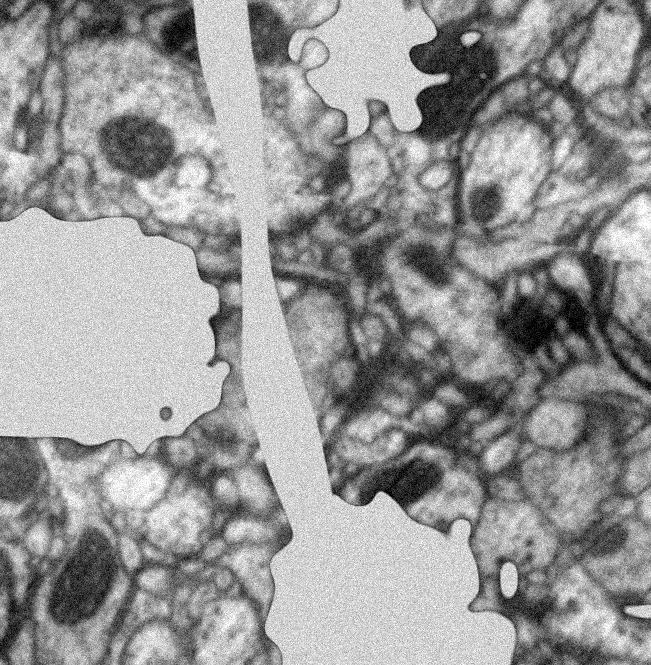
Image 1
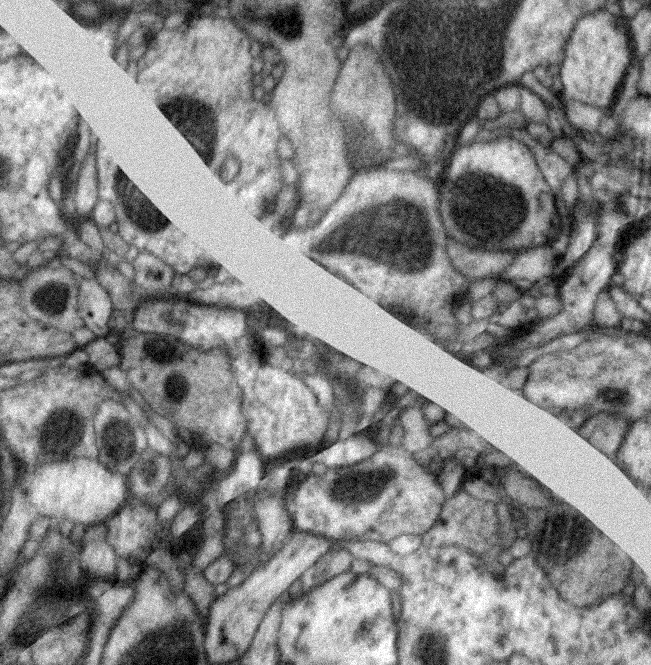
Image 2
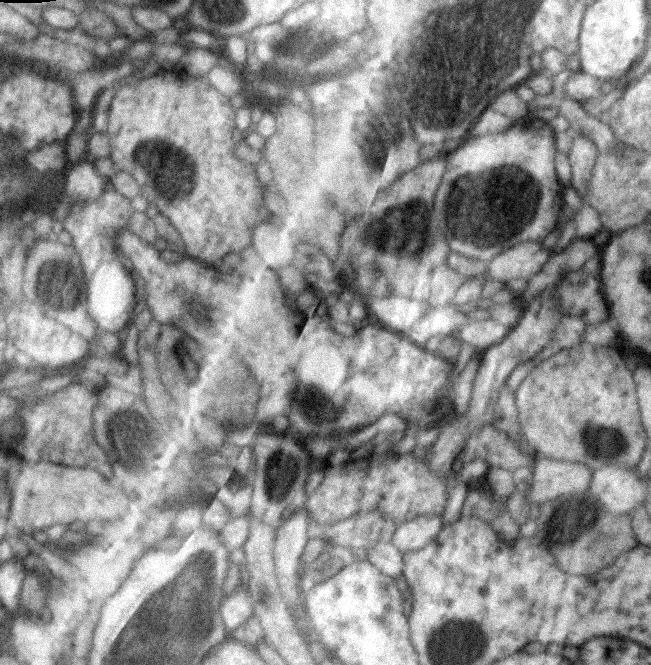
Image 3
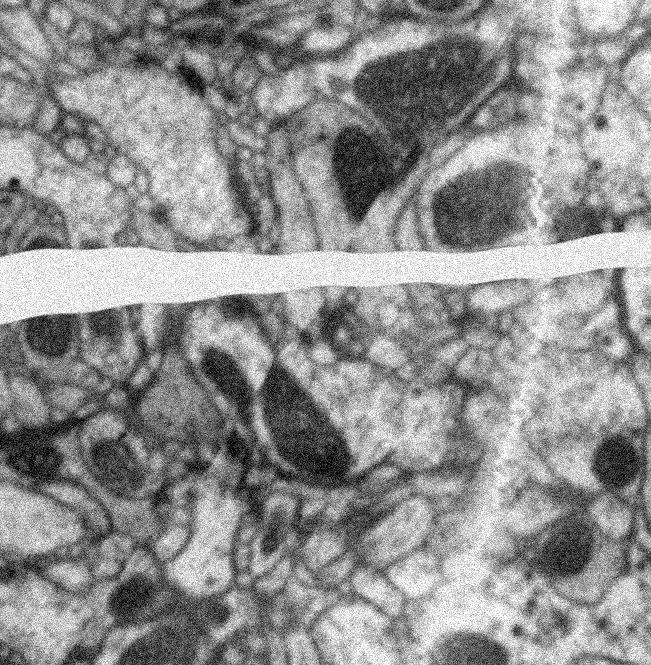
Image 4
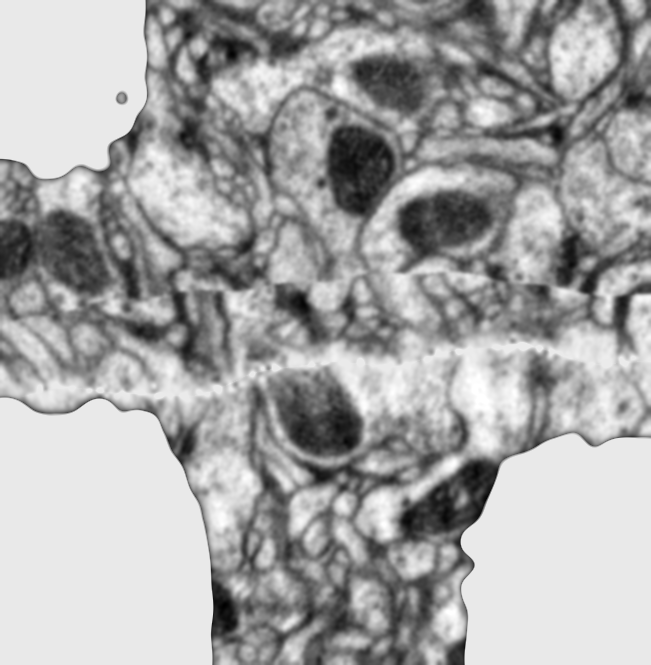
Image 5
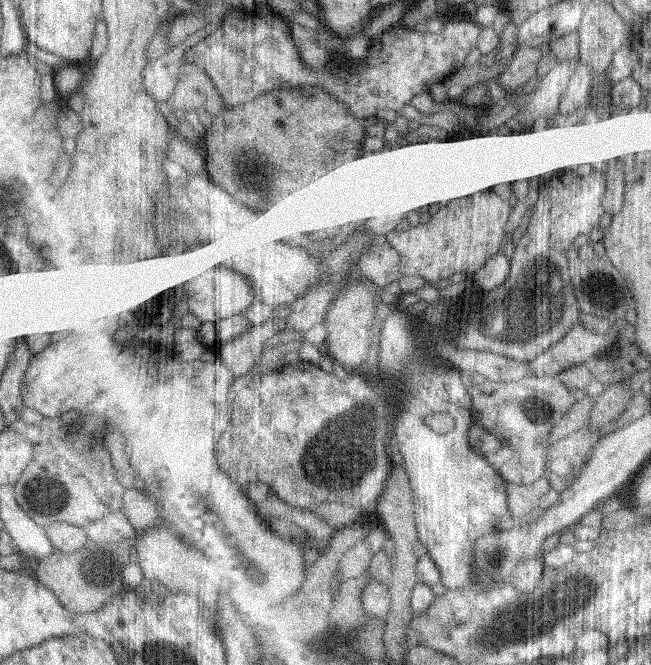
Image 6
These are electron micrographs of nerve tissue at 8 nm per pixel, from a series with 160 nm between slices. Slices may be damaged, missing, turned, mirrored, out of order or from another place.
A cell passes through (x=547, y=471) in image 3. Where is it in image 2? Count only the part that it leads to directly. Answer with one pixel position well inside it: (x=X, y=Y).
(x=605, y=432)

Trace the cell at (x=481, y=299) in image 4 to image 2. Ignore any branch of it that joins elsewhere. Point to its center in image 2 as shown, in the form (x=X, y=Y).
(x=535, y=265)

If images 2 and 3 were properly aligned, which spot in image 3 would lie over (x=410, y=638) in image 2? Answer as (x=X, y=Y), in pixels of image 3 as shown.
(x=429, y=633)

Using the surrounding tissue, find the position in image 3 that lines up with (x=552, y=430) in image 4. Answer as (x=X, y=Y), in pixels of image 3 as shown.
(x=547, y=425)

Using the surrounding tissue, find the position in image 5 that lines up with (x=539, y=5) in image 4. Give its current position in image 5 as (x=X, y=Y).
(x=507, y=42)

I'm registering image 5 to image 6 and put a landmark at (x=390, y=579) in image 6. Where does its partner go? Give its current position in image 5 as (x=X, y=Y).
(x=284, y=545)

